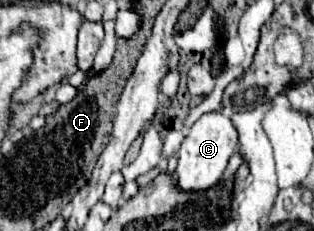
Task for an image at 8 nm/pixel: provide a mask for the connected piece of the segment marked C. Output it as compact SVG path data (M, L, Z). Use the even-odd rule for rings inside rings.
M223 112L203 114L193 124L193 128L189 130L187 138L181 144L177 170L173 174L177 188L185 192L205 192L207 188L219 186L223 170L227 168L229 158L235 154L235 146L237 146L237 130L231 124L231 120Z

